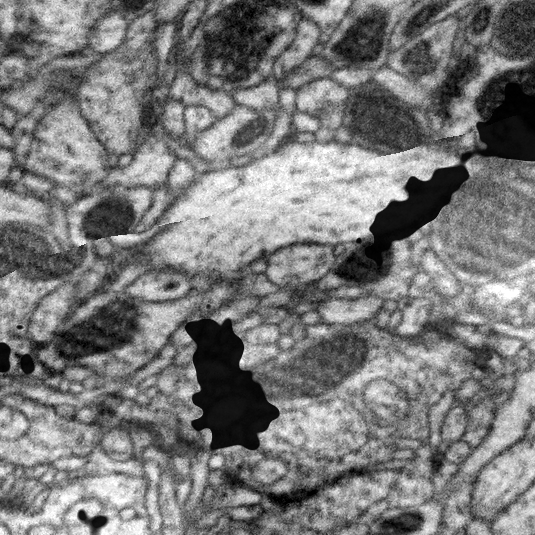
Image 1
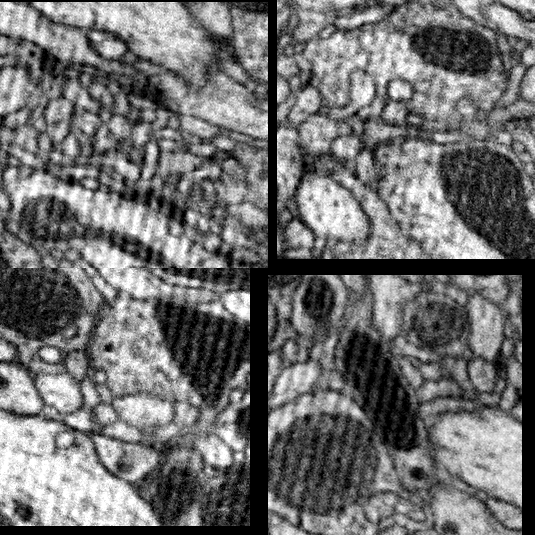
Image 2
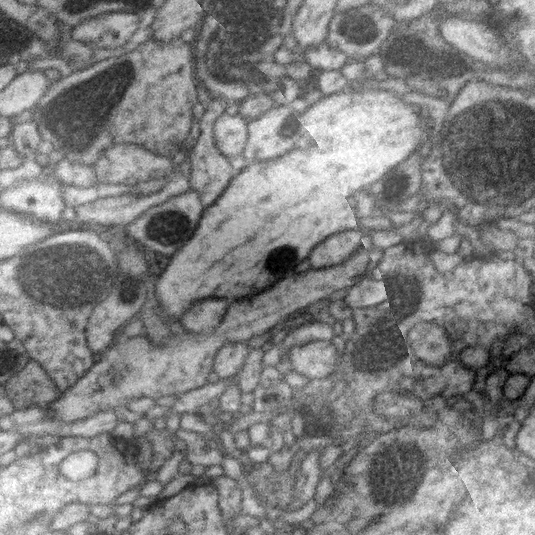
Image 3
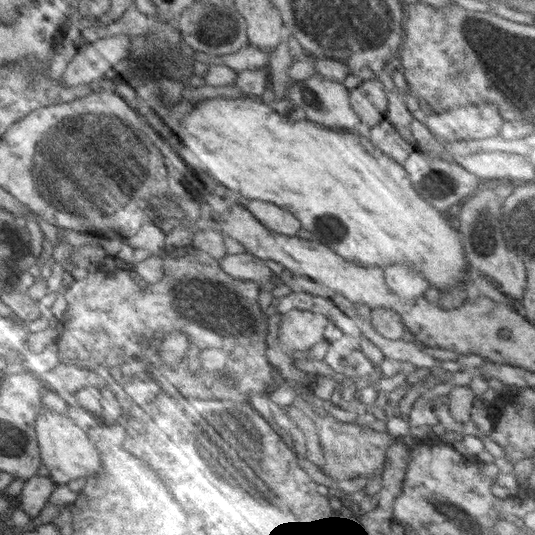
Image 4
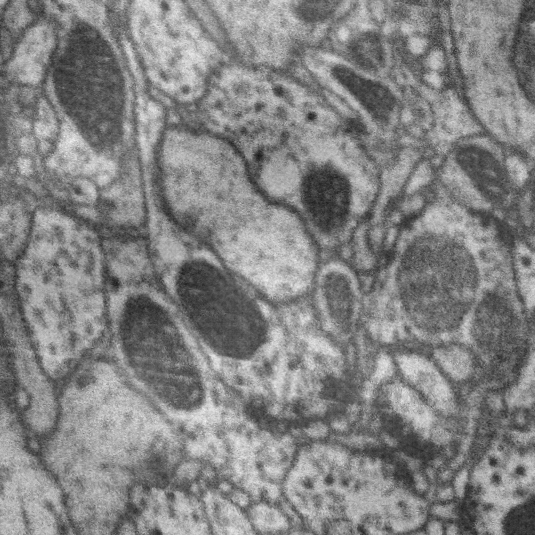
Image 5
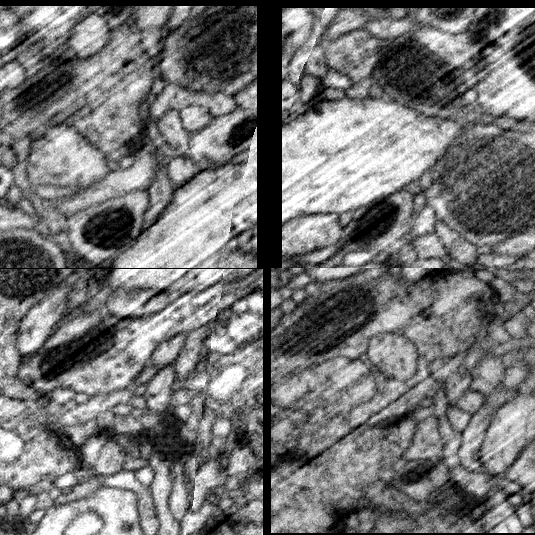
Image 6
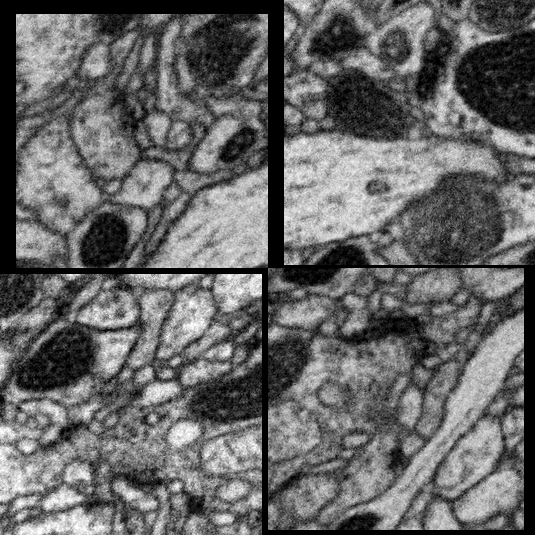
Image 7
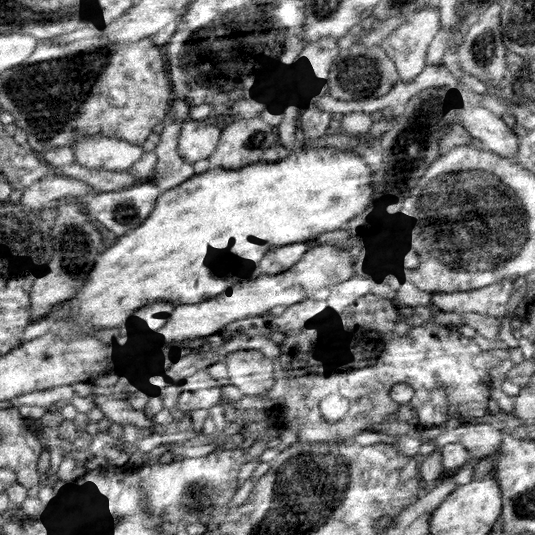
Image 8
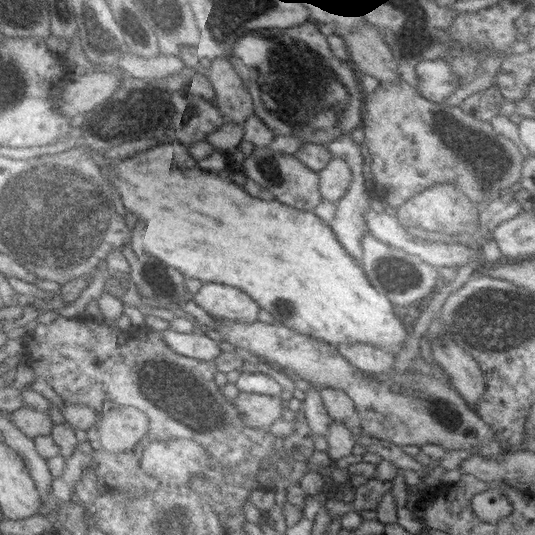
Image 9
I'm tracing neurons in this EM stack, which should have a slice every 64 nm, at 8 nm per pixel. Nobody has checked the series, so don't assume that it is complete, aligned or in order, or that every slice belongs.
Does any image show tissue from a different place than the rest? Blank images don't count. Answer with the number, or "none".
5

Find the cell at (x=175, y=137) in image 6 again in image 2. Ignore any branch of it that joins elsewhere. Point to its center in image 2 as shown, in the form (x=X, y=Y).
(x=61, y=391)

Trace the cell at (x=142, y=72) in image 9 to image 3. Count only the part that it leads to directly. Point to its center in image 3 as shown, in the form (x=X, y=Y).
(x=414, y=9)

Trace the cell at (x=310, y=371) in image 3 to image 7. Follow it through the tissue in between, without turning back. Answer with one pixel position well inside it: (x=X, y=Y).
(x=199, y=372)

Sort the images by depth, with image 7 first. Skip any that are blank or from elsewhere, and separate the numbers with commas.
7, 1, 6, 9, 3, 4, 8, 2

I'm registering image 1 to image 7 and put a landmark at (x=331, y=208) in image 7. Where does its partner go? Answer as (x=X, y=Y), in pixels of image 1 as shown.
(x=368, y=206)

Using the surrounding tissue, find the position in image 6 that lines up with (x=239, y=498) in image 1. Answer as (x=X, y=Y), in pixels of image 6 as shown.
(x=244, y=465)

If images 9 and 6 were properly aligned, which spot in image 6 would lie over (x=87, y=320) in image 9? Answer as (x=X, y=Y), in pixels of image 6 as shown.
(x=439, y=273)

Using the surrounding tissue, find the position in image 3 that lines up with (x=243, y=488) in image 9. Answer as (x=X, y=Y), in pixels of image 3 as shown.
(x=328, y=436)

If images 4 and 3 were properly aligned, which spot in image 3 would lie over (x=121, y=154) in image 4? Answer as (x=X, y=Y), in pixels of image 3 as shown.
(x=465, y=143)

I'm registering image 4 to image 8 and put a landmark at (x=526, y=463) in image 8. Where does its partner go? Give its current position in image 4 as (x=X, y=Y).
(x=16, y=400)

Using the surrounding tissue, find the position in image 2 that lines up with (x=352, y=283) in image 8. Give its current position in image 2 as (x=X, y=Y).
(x=434, y=534)

